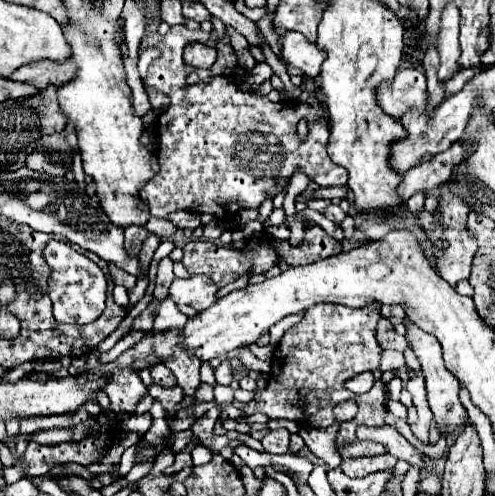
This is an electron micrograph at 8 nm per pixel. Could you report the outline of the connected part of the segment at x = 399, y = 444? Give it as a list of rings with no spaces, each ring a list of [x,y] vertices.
[[[358,425],[356,437],[358,439],[376,441],[376,443],[384,445],[390,455],[394,455],[396,459],[406,459],[410,465],[420,465],[420,469],[428,469],[428,471],[434,469],[432,465],[426,465],[422,461],[422,457],[418,455],[418,451],[392,425],[376,425],[376,427]]]

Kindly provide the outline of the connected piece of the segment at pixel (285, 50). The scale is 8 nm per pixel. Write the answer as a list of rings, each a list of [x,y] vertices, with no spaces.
[[[296,31],[274,33],[278,35],[282,59],[286,61],[286,65],[300,69],[308,77],[316,77],[320,73],[324,53],[320,53],[320,49],[316,49],[314,43],[308,43],[308,39]]]

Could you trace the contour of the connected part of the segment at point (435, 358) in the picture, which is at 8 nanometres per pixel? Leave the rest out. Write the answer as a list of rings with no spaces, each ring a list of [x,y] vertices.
[[[404,323],[404,325],[406,325],[406,341],[408,341],[408,347],[410,347],[410,349],[414,351],[414,355],[418,357],[420,367],[422,367],[422,373],[424,373],[424,379],[426,379],[428,403],[430,403],[430,409],[432,409],[432,413],[434,413],[434,421],[438,423],[440,433],[446,435],[446,433],[450,433],[456,425],[462,425],[464,419],[468,417],[464,405],[462,405],[460,399],[458,399],[460,383],[458,383],[458,379],[444,367],[440,343],[436,341],[436,337],[432,337],[432,335],[426,333],[426,331],[422,331],[416,323]]]

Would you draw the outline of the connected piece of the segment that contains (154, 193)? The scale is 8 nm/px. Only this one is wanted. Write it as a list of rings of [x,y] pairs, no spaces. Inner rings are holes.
[[[172,25],[168,33],[160,35],[150,33],[142,39],[140,51],[150,47],[160,49],[160,57],[154,59],[148,67],[148,75],[144,79],[146,89],[156,89],[158,93],[170,95],[168,109],[158,117],[158,165],[160,171],[142,187],[138,193],[140,199],[148,205],[150,215],[166,219],[168,213],[186,209],[196,213],[214,213],[218,219],[234,215],[246,207],[258,207],[268,195],[276,195],[280,187],[292,177],[292,173],[300,167],[314,183],[342,187],[348,181],[348,173],[336,165],[328,153],[328,121],[324,121],[322,107],[306,107],[298,101],[284,101],[284,105],[272,103],[268,97],[262,97],[254,91],[240,89],[232,77],[216,75],[208,83],[198,81],[196,85],[186,85],[186,63],[184,63],[184,49],[190,43],[206,45],[210,41],[210,33],[202,29],[186,29],[184,25]],[[300,119],[308,119],[308,139],[300,141],[296,137],[296,125]]]

